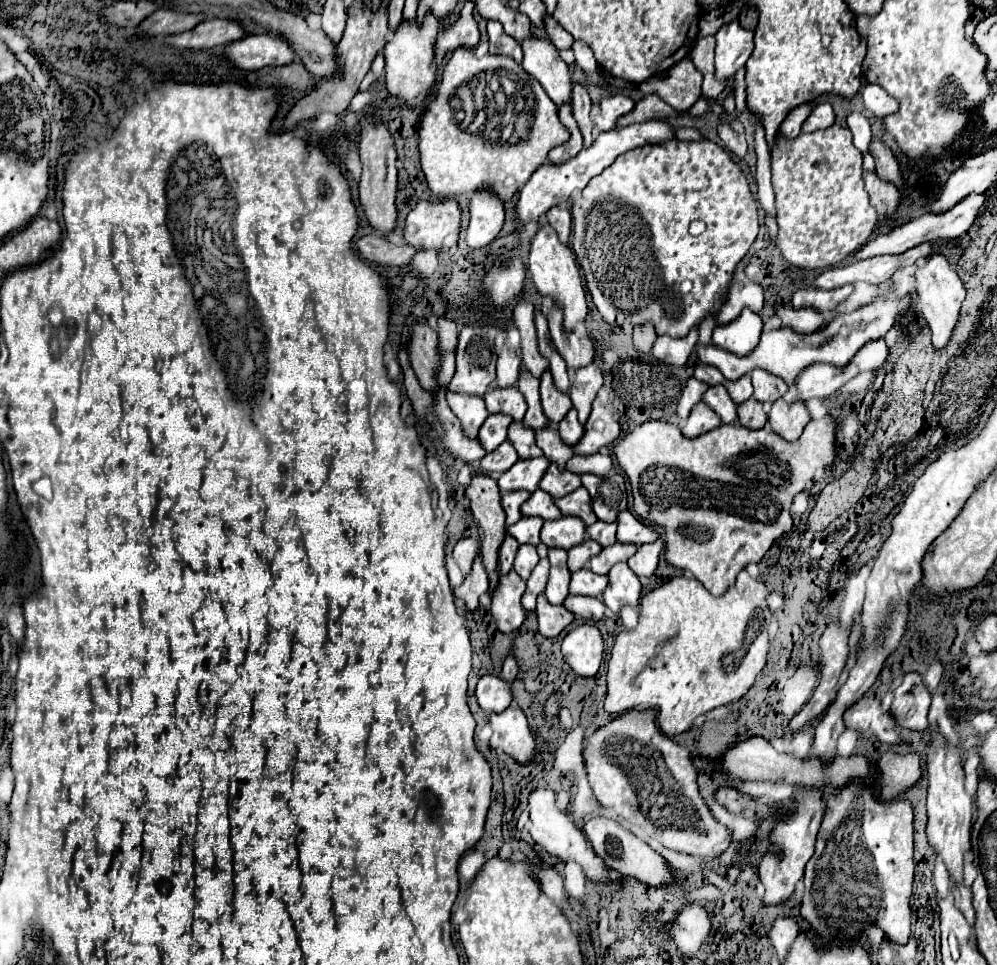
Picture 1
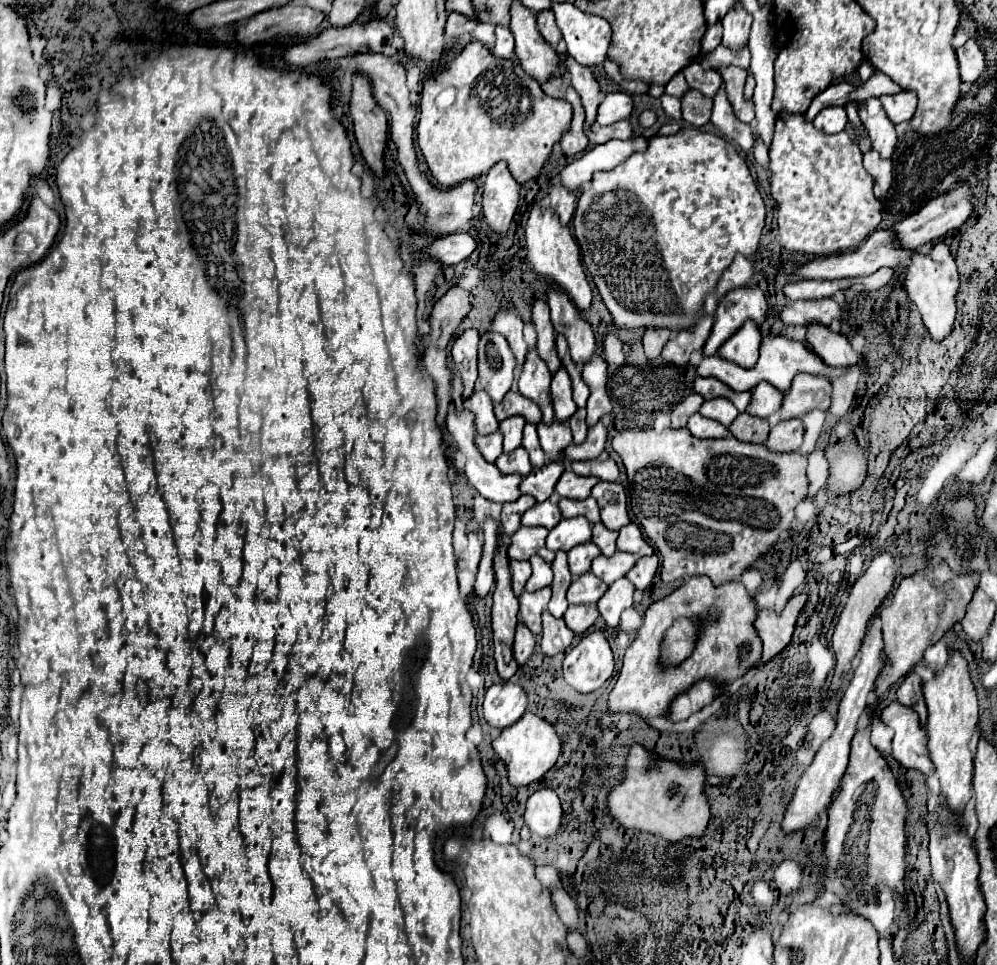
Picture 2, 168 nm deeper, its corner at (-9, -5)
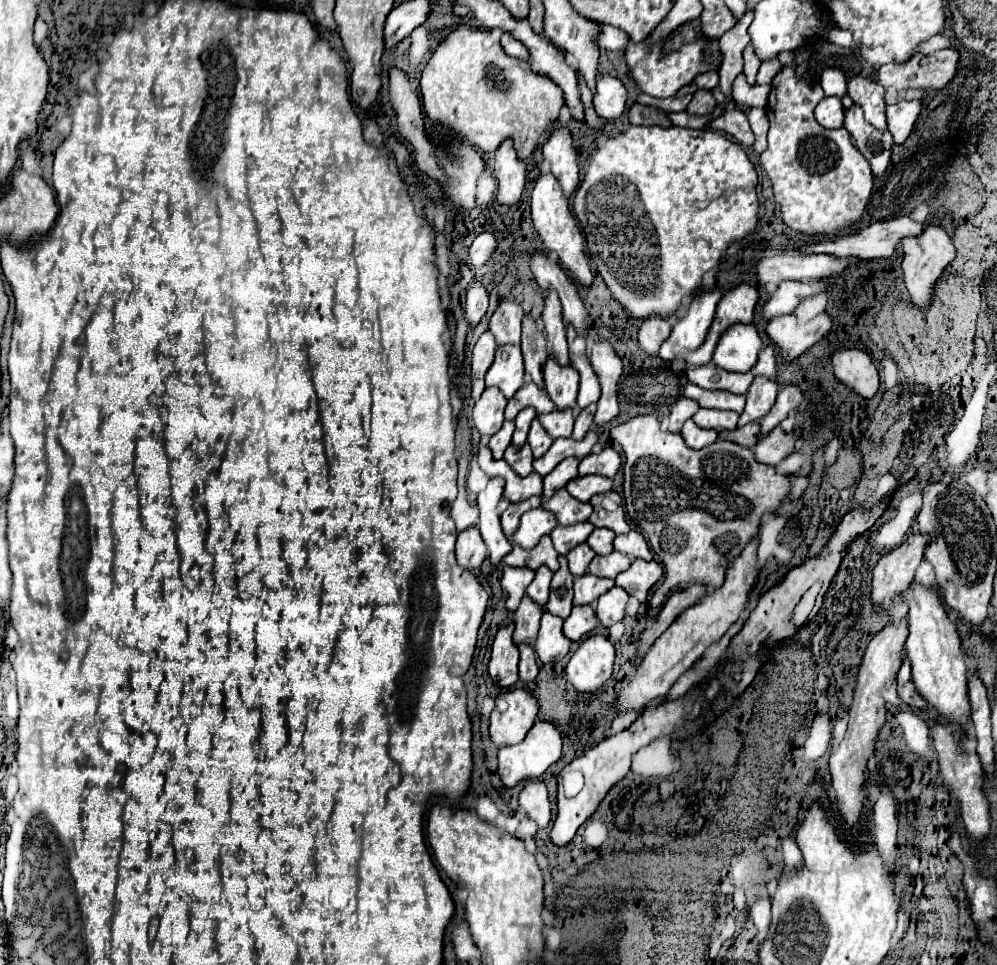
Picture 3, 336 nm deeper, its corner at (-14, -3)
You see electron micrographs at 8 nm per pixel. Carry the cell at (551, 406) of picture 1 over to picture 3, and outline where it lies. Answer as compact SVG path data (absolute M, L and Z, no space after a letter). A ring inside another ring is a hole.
M553 357L547 359L543 373L545 373L545 391L551 397L551 401L557 405L557 409L563 411L575 407L579 373L571 365L561 367Z

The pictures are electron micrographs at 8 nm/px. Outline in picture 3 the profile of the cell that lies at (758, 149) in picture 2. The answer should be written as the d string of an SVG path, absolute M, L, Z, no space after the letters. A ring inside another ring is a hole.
M753 109L749 113L749 123L751 123L751 129L755 133L753 149L757 153L763 153L767 149L767 129L769 129L769 121L767 121L765 109Z

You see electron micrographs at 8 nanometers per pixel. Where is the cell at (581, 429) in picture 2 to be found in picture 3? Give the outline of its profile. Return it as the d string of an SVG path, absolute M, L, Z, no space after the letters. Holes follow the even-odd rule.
M589 405L585 409L581 409L577 413L577 419L575 419L575 429L573 429L573 439L583 439L585 433L589 431L591 423L593 423L593 413L595 413L595 405Z

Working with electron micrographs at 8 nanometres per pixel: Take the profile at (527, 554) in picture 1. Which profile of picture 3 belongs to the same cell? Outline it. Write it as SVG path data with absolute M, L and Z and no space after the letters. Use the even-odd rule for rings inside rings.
M541 565L541 567L535 571L533 583L527 587L527 595L529 595L531 599L535 599L537 603L545 605L545 601L547 601L547 597L549 597L551 577L553 577L553 571L549 571L547 565Z

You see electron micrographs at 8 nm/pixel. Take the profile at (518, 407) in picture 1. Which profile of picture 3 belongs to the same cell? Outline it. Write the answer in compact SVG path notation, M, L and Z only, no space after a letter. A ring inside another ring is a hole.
M525 383L515 393L515 397L509 399L509 403L505 407L505 419L513 419L525 407L533 407L537 411L537 415L551 413L555 409L555 405L549 399L549 395L543 389L539 389L537 385L533 385L533 383Z

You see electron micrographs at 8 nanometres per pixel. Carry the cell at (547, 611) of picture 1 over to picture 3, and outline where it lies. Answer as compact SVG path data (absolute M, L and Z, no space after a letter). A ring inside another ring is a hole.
M549 611L541 617L539 637L535 641L535 651L543 663L563 659L569 653L571 641L563 635L563 619L551 615Z

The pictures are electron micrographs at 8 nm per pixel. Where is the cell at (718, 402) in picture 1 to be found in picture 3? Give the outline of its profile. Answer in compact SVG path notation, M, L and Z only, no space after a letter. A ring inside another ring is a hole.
M699 409L693 415L693 421L703 427L703 429L735 429L739 415L731 411L721 411L721 409Z

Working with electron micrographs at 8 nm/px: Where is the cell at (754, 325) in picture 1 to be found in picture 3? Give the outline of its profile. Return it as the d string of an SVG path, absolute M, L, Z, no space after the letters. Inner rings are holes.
M737 323L721 335L717 349L713 353L713 363L727 371L745 373L757 363L761 347L763 341L757 327L753 323Z

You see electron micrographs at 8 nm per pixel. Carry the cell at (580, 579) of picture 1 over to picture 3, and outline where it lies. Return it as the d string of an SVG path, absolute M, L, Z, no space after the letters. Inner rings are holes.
M585 573L585 575L575 579L573 605L591 605L591 603L595 603L613 585L615 585L613 579L603 579L603 577L595 577L591 573Z

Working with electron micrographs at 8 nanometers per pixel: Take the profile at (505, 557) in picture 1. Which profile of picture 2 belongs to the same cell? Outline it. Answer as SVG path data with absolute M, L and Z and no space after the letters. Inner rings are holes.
M510 561L510 573L512 573L512 591L516 593L516 597L524 591L524 585L532 573L530 569L530 563L528 561L522 561L522 563L514 563Z

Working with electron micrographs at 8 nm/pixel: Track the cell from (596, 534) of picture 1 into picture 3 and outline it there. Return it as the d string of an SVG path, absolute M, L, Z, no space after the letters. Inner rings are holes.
M593 529L593 533L589 535L587 543L591 545L591 549L597 553L597 555L609 555L613 551L613 539L615 539L615 533L611 533L609 529Z

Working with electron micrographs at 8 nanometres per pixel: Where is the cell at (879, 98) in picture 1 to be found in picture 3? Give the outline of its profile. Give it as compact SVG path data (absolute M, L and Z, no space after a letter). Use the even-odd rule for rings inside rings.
M903 99L895 105L887 105L887 127L895 143L903 143L909 137L919 113L921 113L921 99L911 101Z

